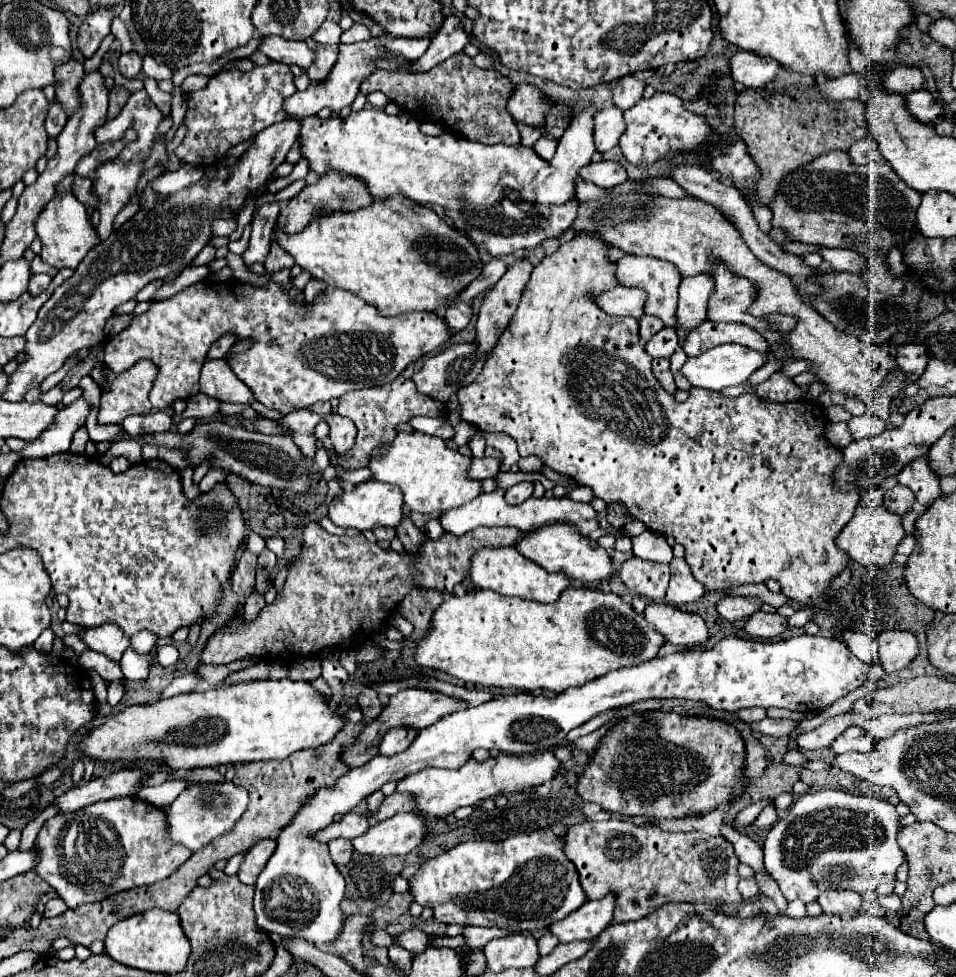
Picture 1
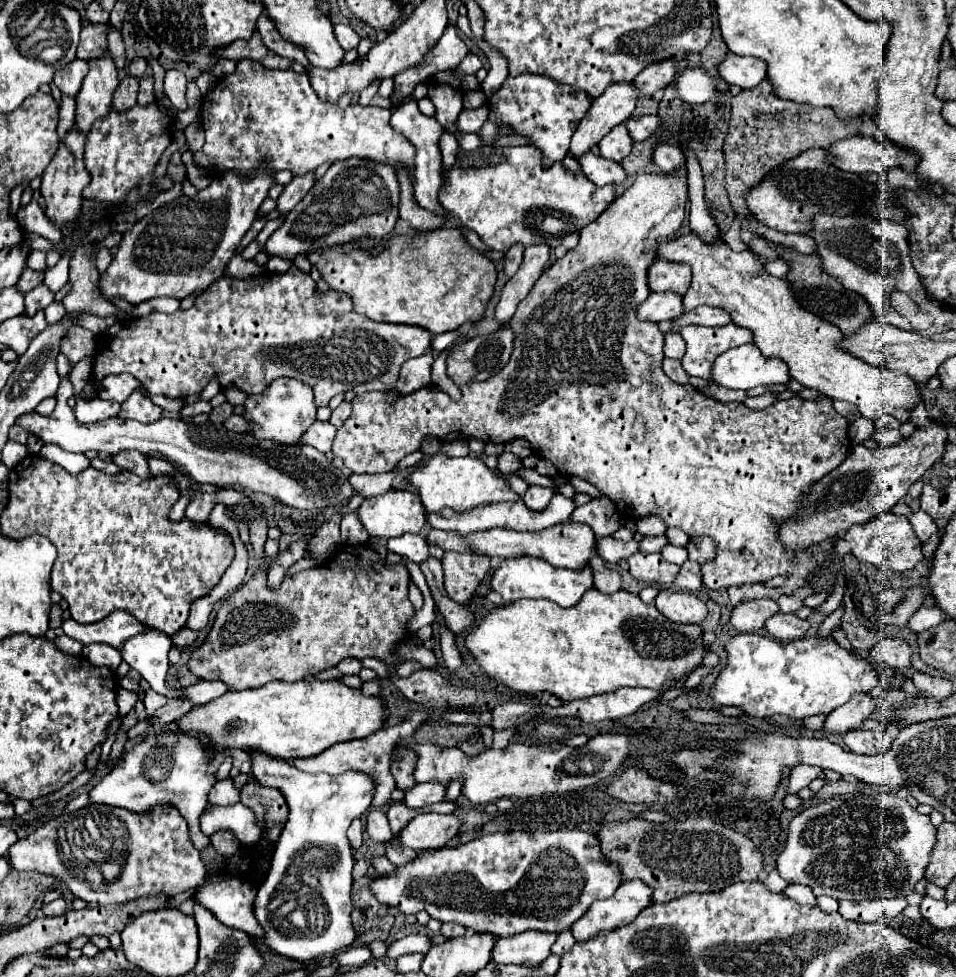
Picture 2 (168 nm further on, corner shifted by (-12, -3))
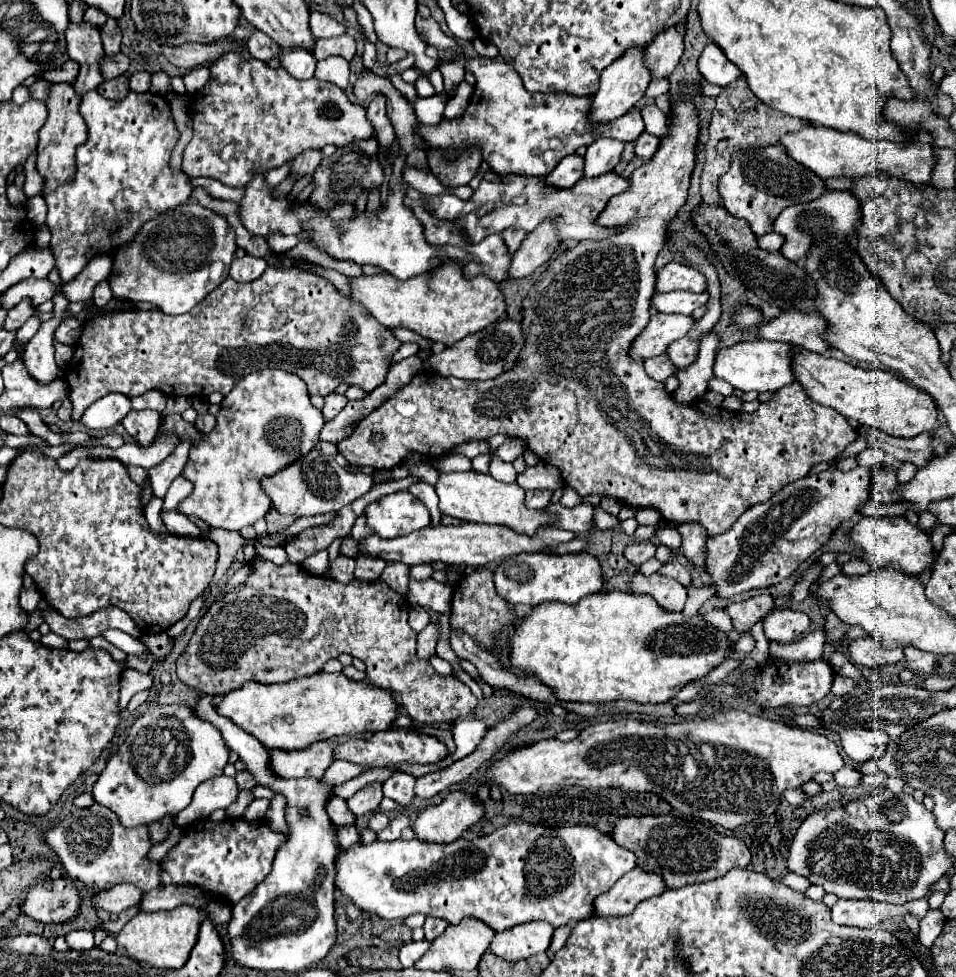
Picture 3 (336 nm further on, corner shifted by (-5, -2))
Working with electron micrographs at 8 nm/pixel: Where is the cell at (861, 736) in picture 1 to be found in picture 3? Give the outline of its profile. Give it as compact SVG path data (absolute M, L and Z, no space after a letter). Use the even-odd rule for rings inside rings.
M849 728L841 732L841 746L843 752L853 762L869 762L877 760L887 750L889 736L883 730L871 728Z

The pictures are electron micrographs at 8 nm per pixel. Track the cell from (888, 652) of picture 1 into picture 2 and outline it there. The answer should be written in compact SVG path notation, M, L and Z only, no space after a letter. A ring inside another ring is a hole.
M882 639L872 649L872 659L883 669L910 667L912 647L904 639Z

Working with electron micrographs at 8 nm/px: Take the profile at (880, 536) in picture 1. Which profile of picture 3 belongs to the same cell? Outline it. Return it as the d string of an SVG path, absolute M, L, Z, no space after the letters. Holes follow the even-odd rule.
M901 516L861 518L851 530L851 538L859 548L863 548L863 552L867 554L867 560L875 562L879 568L893 564L895 568L901 568L903 572L907 572L911 576L919 576L923 570L931 568L935 562L935 552L933 552L929 534L923 532L921 528L909 524Z

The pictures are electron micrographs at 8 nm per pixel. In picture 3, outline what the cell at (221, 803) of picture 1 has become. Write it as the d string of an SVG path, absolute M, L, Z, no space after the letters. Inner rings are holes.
M253 800L251 806L245 810L243 818L247 818L247 820L261 820L265 816L267 808L269 808L269 802L271 800Z

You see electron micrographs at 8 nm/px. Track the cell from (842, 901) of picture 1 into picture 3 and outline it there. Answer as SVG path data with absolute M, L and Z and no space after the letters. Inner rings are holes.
M925 898L909 902L905 906L891 906L887 902L877 902L877 900L837 900L837 904L831 908L831 914L833 914L835 924L871 928L891 916L913 914L921 920L927 910L929 910L929 904Z

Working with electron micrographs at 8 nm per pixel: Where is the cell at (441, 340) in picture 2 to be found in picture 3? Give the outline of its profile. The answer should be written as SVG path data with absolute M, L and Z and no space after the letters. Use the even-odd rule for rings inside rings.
M405 342L405 344L401 344L399 346L399 352L395 352L395 356L391 356L391 364L395 364L395 362L399 362L399 360L403 360L403 358L409 358L409 356L415 356L417 354L417 350L419 350L419 346L417 344L411 344L411 342Z

